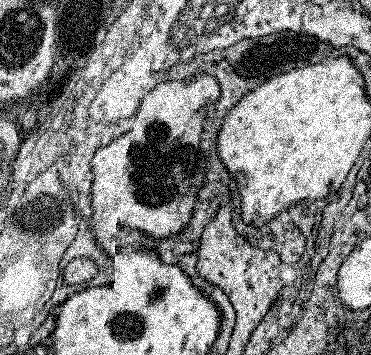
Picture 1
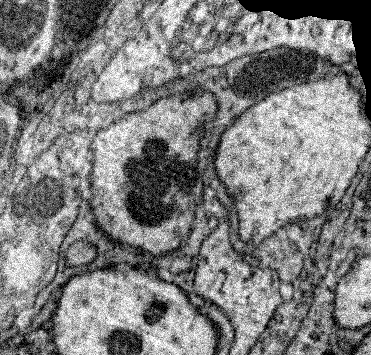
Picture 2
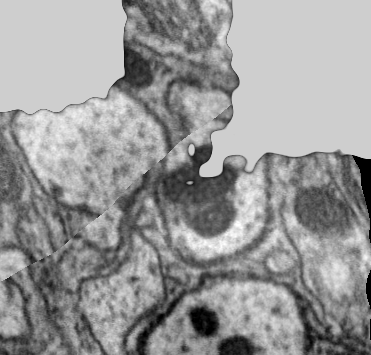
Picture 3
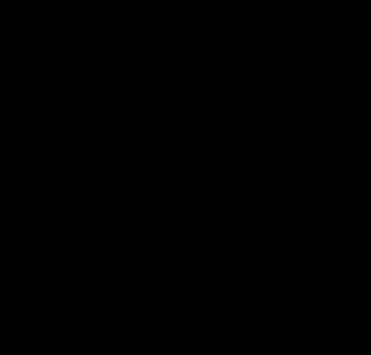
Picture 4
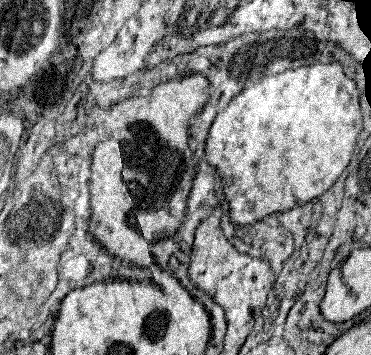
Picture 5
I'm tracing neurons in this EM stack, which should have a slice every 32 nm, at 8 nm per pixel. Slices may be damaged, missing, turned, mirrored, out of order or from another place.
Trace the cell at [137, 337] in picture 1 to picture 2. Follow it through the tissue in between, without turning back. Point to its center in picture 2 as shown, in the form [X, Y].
[127, 331]

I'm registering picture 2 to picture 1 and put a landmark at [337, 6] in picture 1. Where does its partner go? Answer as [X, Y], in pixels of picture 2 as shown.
[335, 24]

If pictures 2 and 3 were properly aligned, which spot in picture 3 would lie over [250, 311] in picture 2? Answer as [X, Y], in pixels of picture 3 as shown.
[108, 320]

